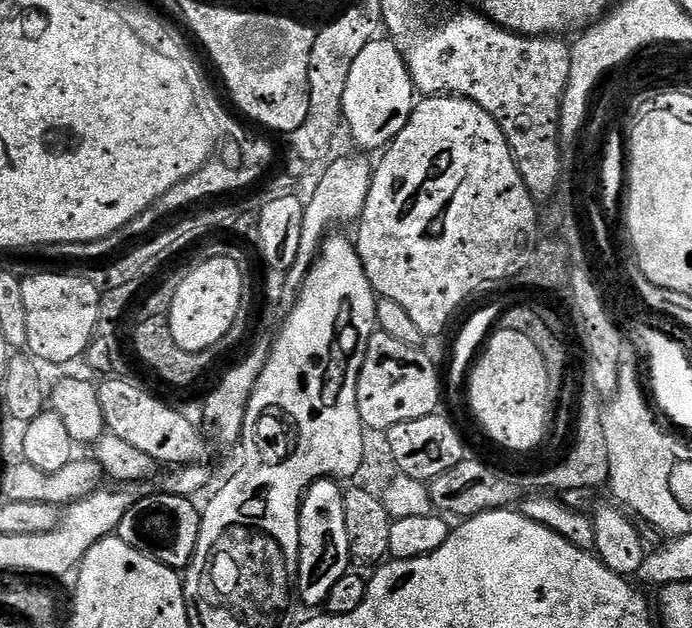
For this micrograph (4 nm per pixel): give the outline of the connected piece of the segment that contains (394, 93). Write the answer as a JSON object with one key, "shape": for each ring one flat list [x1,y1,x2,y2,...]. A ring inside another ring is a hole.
{"shape":[[377,38,370,41,366,50,354,58,354,66,350,66,350,78,346,78,342,120,349,124,353,145,368,154,372,154,375,148,387,148,410,118,414,107,412,96,412,79,404,55,396,49,395,40]]}

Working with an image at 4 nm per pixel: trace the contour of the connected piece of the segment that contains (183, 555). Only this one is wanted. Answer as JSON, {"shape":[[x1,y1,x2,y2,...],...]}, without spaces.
{"shape":[[161,491,159,495,149,494,134,502,134,506,126,510,122,522,116,527,115,535,126,542,126,546,134,546,142,554,162,562,167,568,187,569,188,563,194,558,198,542,201,509,195,508,189,497,172,496,166,491]]}

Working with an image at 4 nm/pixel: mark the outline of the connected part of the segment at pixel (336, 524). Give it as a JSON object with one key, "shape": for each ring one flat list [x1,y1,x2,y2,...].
{"shape":[[329,478,308,487,300,501,300,568,294,573,294,588,308,608,327,605,330,590,353,563,350,537,346,535,346,506,344,488]]}

